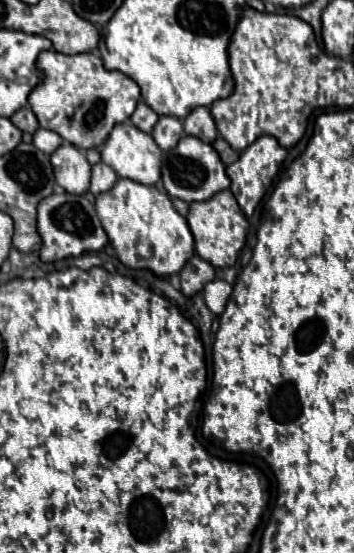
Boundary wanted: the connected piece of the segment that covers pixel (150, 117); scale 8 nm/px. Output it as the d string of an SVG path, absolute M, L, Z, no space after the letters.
M140 101L138 107L136 107L136 111L132 113L130 121L132 121L140 131L144 131L144 133L152 133L152 125L156 125L158 115L156 115L144 101Z

